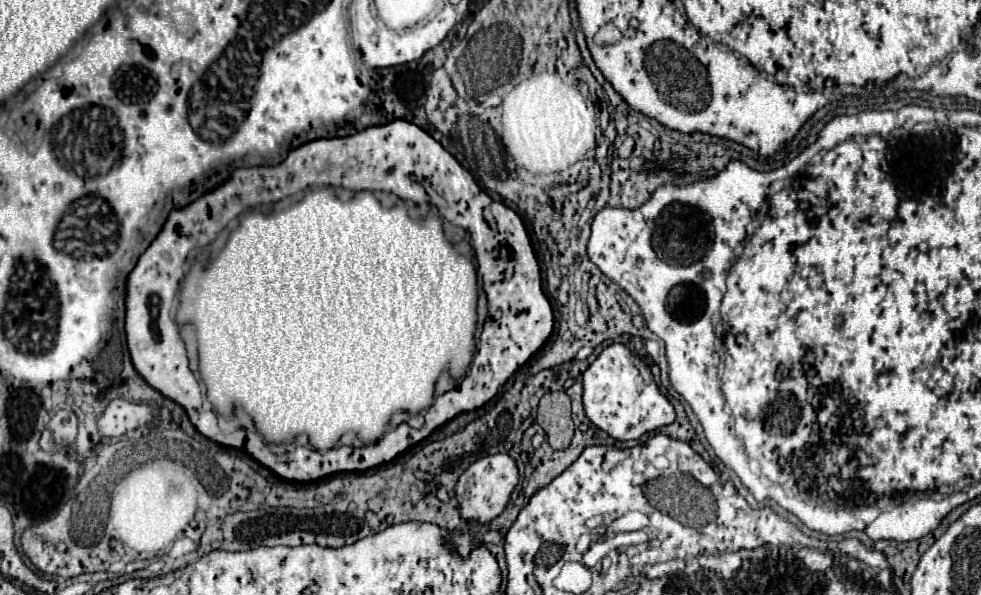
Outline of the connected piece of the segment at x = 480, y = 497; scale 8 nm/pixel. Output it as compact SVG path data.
M501 453L493 457L481 457L475 463L467 467L467 471L459 477L457 483L457 499L459 499L459 511L463 519L475 519L481 523L489 523L495 519L509 503L509 495L519 483L519 469L511 455Z

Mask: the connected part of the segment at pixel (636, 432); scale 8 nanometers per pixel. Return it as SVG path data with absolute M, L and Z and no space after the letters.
M613 343L605 347L583 373L583 405L589 421L617 441L639 439L649 431L671 425L675 421L675 409L667 397L661 395L652 376L644 379L649 372L649 365L625 345Z

